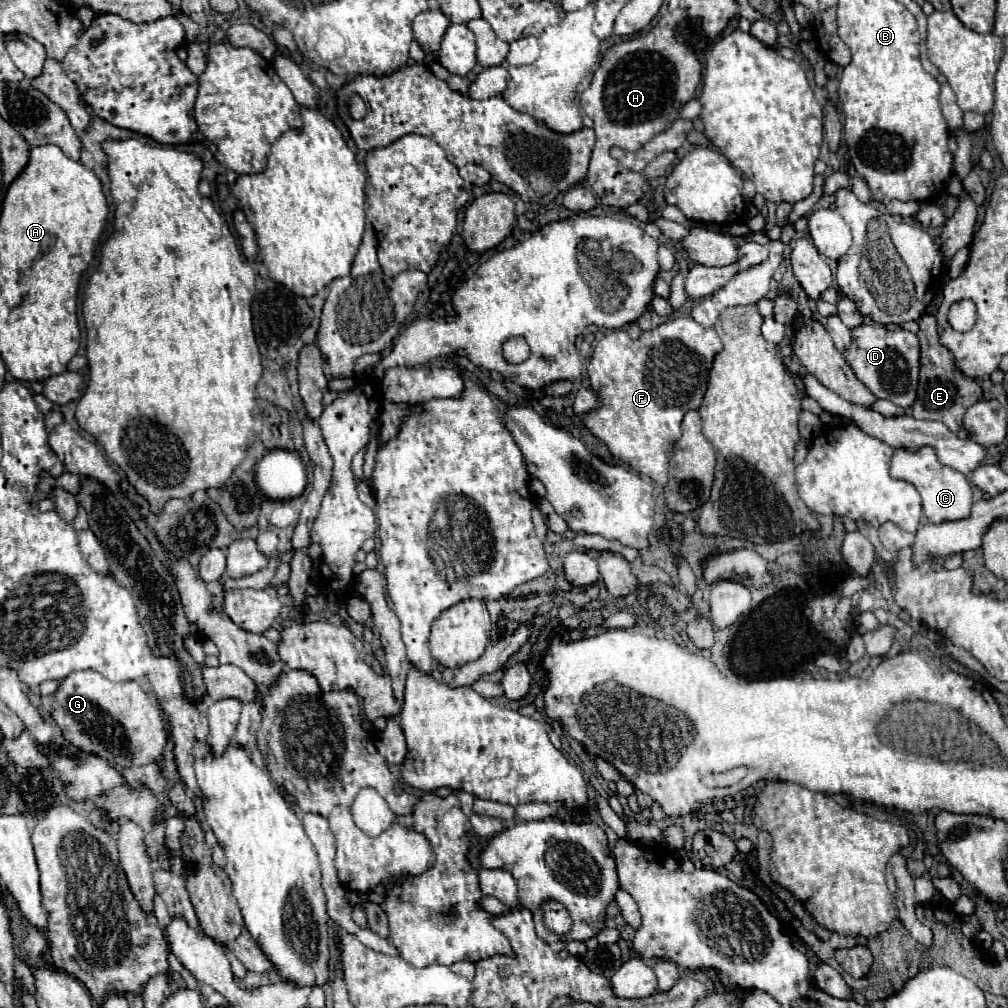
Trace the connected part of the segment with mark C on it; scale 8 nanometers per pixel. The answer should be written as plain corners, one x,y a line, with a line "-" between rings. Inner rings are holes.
922,447
920,451
912,453
906,449
896,449
890,465
890,475
894,479
902,479
912,483
918,493
922,495
922,509
930,523
944,523
944,521
958,521
970,515
970,507
974,501
970,481
960,471
946,467
938,461
932,447

